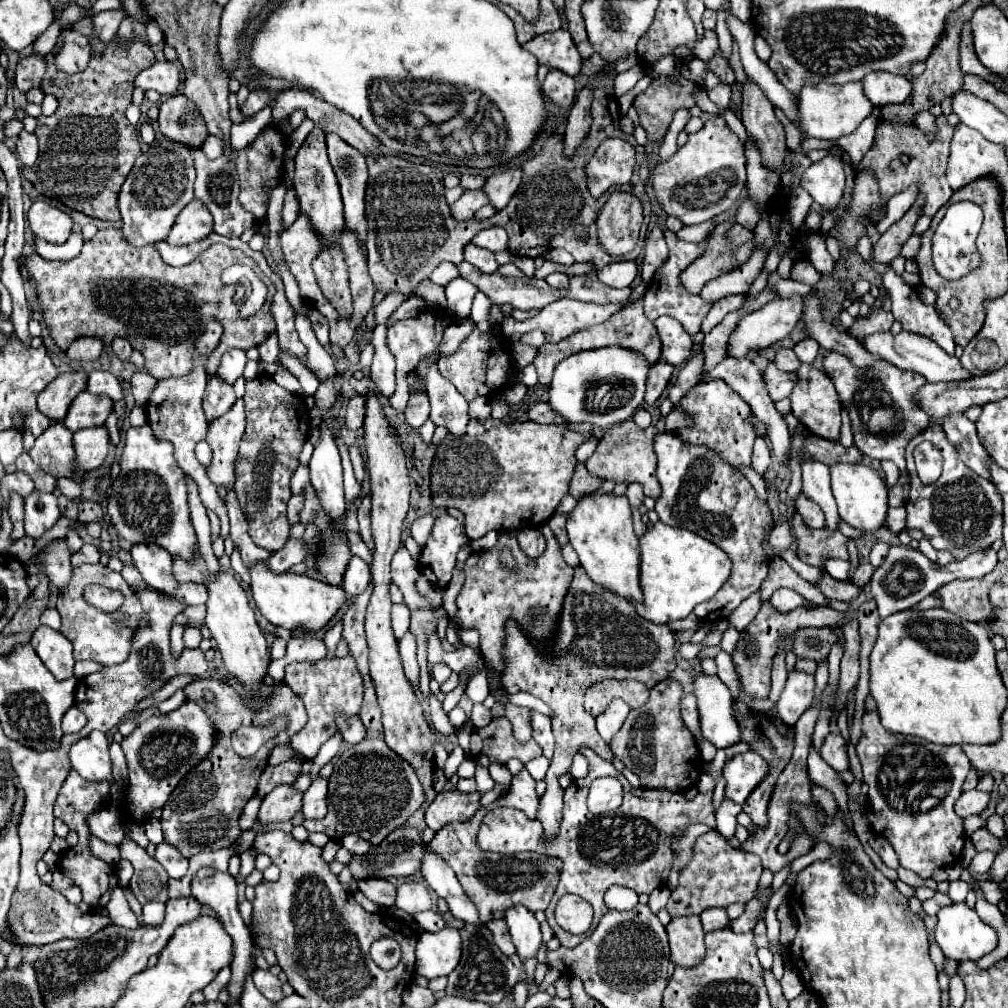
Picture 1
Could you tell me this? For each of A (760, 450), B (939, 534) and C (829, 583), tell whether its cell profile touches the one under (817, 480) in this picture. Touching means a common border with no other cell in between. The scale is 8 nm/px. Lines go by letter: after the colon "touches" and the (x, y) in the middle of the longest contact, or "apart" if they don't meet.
A: apart
B: apart
C: apart

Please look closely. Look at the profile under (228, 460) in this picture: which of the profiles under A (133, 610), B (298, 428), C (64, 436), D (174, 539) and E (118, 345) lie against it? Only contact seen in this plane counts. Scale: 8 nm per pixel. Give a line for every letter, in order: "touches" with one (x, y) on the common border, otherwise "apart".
A: apart
B: touches (234, 464)
C: apart
D: apart
E: apart

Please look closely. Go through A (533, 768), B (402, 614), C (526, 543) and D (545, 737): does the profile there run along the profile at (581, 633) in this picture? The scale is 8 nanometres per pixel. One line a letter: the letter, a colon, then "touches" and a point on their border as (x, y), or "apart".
A: touches (547, 769)
B: apart
C: apart
D: touches (553, 738)

